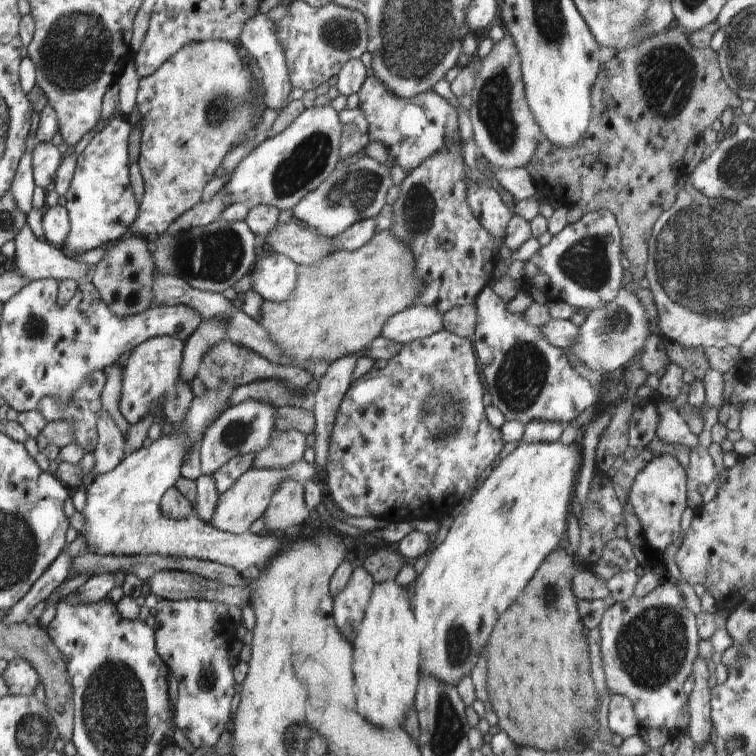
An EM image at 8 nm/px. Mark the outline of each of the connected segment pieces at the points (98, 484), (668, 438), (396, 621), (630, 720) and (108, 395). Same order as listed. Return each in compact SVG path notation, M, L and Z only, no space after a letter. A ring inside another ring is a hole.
M223 385L219 389L205 390L204 396L193 398L186 413L184 432L172 434L153 441L148 448L140 447L123 457L122 462L110 472L92 475L83 487L86 505L82 510L86 548L97 555L162 555L214 561L235 568L241 575L264 568L281 549L281 542L275 536L246 533L229 533L213 527L196 518L176 520L165 517L160 510L163 494L175 486L181 477L181 466L193 440L203 438L206 427L226 408L228 399L236 387Z
M660 402L658 412L660 412L660 415L657 435L667 447L673 443L684 444L690 449L698 446L698 436L690 431L687 422L675 408L672 408L672 404Z
M386 581L375 584L372 589L369 603L366 604L362 622L354 631L352 644L354 650L354 682L356 682L356 710L360 716L364 716L368 722L376 722L376 726L400 725L403 723L407 710L413 705L420 672L418 664L419 640L416 638L416 621L410 600L406 598L406 588L402 588L396 581Z
M613 693L609 701L608 726L613 734L619 734L623 739L638 735L640 724L636 718L632 703L625 696Z
M116 362L108 367L108 376L101 392L101 405L111 416L120 433L125 436L129 422L122 416L119 409L121 390L123 385L123 368Z

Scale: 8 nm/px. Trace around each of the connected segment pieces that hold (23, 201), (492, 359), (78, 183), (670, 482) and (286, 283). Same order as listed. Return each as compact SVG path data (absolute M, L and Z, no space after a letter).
M29 134L26 141L25 153L20 159L9 190L12 193L13 201L16 203L18 210L21 210L25 215L33 209L31 202L36 183L34 182L32 174L31 152L36 144L38 144L38 142L35 140L35 134Z
M486 286L481 291L480 294L476 297L475 305L477 308L477 323L475 326L475 331L472 336L473 347L475 350L475 355L477 356L477 363L480 367L480 373L482 374L482 381L484 386L486 386L486 390L490 392L490 396L492 396L492 406L496 406L502 414L504 414L504 418L506 421L518 421L522 425L526 426L528 423L532 421L550 421L552 423L560 423L566 426L571 421L574 421L575 418L583 411L588 408L588 406L594 406L597 398L599 397L599 388L594 388L589 381L585 378L582 378L579 373L578 369L574 366L571 366L568 362L568 357L566 357L566 352L554 345L551 345L549 341L545 339L545 336L542 336L540 329L538 327L532 326L528 324L524 319L523 316L520 314L510 314L508 310L506 310L506 303L502 301L492 289L492 286Z
M132 60L125 66L118 78L119 100L114 116L108 125L95 134L77 157L75 171L62 204L69 216L69 233L63 242L62 252L70 257L84 254L93 248L106 247L120 240L136 220L140 212L139 202L133 195L130 186L130 162L128 161L128 136L132 126L129 116L134 110L139 80L136 67Z
M669 449L663 455L654 457L648 464L645 464L645 467L636 475L629 490L628 507L639 518L648 548L664 554L666 547L670 546L680 536L681 516L687 507L686 490L688 490L686 471Z
M278 253L261 256L250 274L251 289L264 301L282 302L294 290L297 281L297 265Z

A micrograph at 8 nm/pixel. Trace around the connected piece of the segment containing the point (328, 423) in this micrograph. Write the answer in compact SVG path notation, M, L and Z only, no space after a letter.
M346 354L331 362L323 375L317 379L317 389L314 392L315 405L315 462L318 466L325 466L329 453L330 431L335 416L338 415L339 404L346 391L354 383L352 375L357 365L359 355Z

